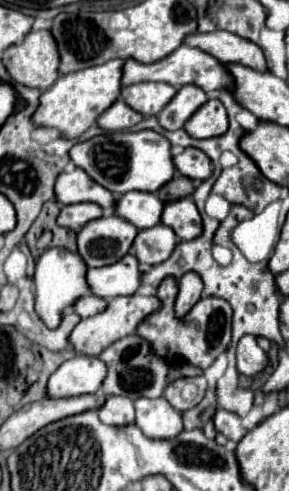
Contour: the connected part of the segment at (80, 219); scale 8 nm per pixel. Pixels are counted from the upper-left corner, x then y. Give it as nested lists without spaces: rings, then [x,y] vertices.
[[[68,204],[62,206],[60,214],[58,214],[58,226],[70,228],[70,230],[80,230],[80,226],[84,226],[86,222],[100,218],[104,214],[104,210],[96,204]]]

